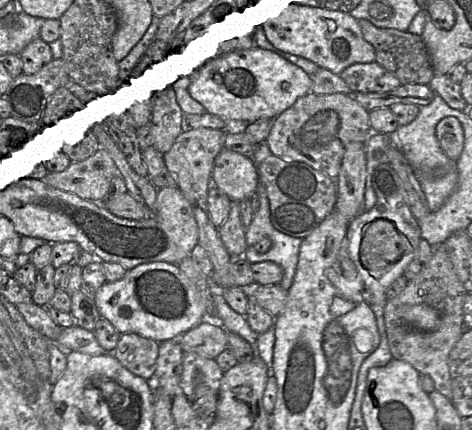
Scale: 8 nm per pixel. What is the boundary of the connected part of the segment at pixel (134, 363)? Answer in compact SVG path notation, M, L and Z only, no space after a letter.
M123 333L112 354L131 373L152 380L156 369L159 343L137 333Z

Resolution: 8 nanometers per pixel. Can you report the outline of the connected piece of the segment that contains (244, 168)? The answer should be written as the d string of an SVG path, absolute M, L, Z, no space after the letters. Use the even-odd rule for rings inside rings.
M222 148L214 159L211 175L212 185L232 202L251 198L257 191L258 173L250 155Z

